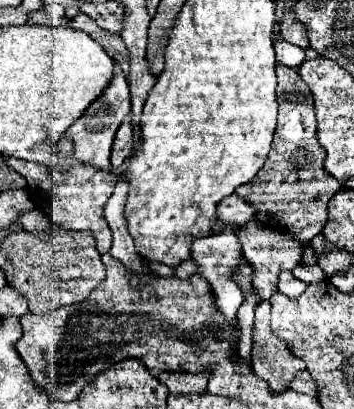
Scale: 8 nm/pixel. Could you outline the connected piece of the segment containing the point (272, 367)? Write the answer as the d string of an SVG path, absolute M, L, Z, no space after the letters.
M260 302L256 306L256 322L254 322L254 332L252 332L252 372L260 380L266 380L272 392L290 390L290 382L296 378L296 374L304 372L304 362L300 362L300 358L292 356L292 352L288 352L288 346L272 334L268 302Z

